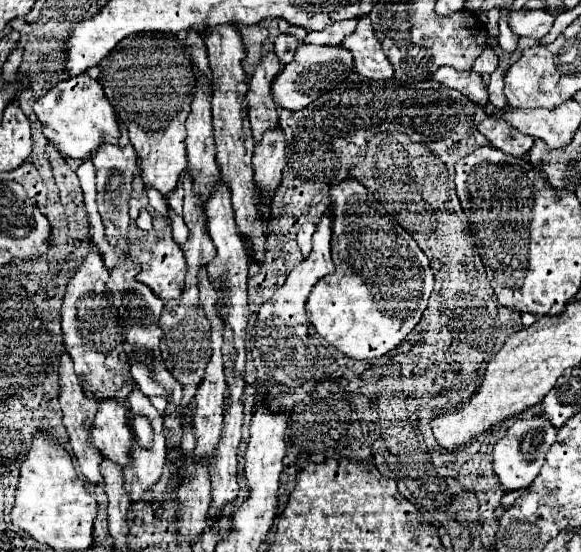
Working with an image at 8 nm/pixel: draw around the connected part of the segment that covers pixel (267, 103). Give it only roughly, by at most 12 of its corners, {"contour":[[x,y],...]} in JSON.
{"contour":[[274,52],[260,60],[246,104],[256,142],[278,128],[272,82],[282,70]]}

